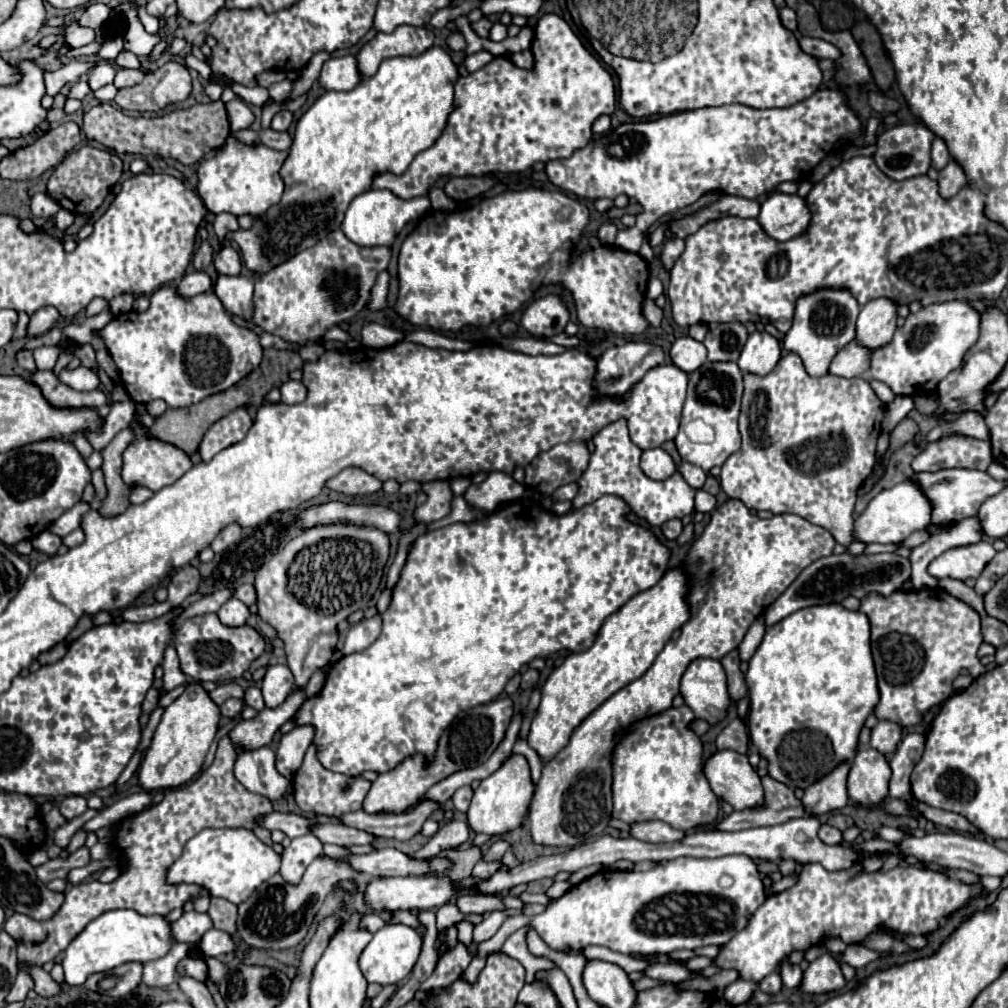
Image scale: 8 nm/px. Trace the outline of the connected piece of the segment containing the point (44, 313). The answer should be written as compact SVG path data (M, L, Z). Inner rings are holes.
M43 307L43 309L39 309L35 315L31 315L29 337L43 335L43 333L49 331L57 321L59 321L59 313L57 313L57 309L53 309L53 307Z

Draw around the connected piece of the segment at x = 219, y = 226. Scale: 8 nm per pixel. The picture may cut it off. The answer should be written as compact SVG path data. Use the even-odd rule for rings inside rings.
M220 213L215 215L213 229L218 237L220 245L225 244L225 235L230 231L236 231L239 228L237 217L230 213Z

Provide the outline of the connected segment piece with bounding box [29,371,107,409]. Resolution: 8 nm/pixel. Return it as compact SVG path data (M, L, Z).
M37 371L29 381L33 381L43 397L47 399L49 405L53 405L55 409L81 409L81 407L101 407L107 403L107 397L103 391L89 391L89 393L81 393L75 391L67 385L63 385L51 371Z

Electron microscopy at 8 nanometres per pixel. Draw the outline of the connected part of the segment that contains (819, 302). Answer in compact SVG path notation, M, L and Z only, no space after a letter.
M817 289L813 293L801 295L795 303L793 325L783 339L785 351L797 353L811 377L827 375L831 359L853 339L853 327L859 311L861 305L849 293L849 289Z

